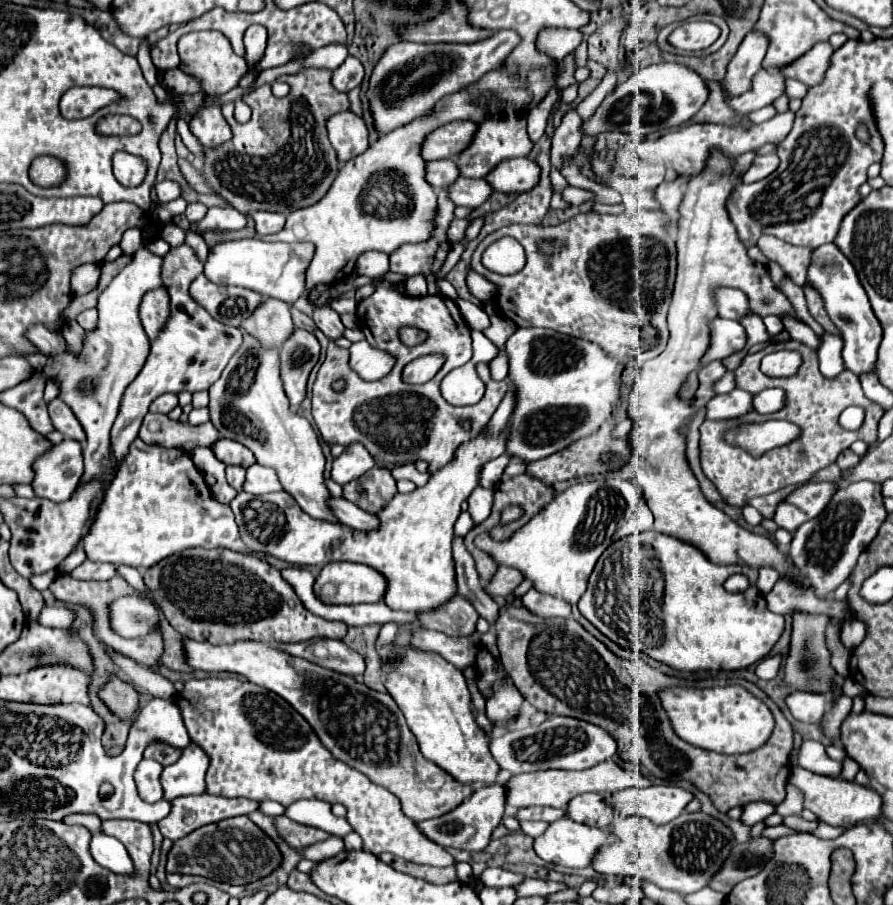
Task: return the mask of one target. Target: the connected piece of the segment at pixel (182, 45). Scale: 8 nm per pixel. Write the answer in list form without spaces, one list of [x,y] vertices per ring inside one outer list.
[[[190,32],[182,36],[177,44],[178,54],[180,56],[179,68],[186,74],[194,76],[200,80],[202,90],[206,90],[208,96],[220,96],[232,90],[238,80],[248,72],[246,60],[234,54],[230,42],[226,42],[224,34],[218,32]]]

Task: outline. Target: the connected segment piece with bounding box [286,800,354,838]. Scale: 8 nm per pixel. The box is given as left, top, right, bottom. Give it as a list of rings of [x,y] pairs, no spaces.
[[[298,800],[286,808],[286,816],[296,820],[298,824],[314,826],[340,838],[354,832],[350,822],[346,822],[346,818],[334,816],[330,808],[326,808],[326,802],[322,800]]]

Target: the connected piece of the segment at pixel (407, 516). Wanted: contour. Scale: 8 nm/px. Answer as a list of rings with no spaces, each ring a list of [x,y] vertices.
[[[484,432],[478,434],[458,448],[456,458],[434,472],[424,488],[416,488],[410,494],[396,494],[388,506],[378,512],[378,530],[370,530],[370,534],[364,530],[350,530],[350,526],[344,524],[310,518],[284,490],[260,496],[240,492],[230,502],[230,508],[240,526],[240,536],[250,550],[264,552],[292,566],[314,566],[338,560],[360,562],[386,578],[388,586],[382,600],[392,610],[434,610],[456,594],[452,530],[460,516],[460,506],[478,486],[482,464],[502,452],[504,438],[488,438]]]

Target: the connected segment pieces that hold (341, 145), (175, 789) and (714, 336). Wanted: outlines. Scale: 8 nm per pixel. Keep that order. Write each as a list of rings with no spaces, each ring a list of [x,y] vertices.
[[[350,110],[330,116],[326,128],[330,144],[338,154],[338,162],[348,162],[368,148],[368,128],[364,120]]]
[[[186,746],[182,750],[182,756],[176,764],[166,766],[162,770],[162,790],[166,800],[174,800],[178,796],[188,796],[188,794],[204,794],[206,792],[206,770],[208,770],[208,758],[206,752],[200,746]]]
[[[718,316],[710,322],[710,346],[702,356],[700,366],[703,367],[712,360],[724,360],[734,352],[740,352],[744,344],[746,344],[744,328],[736,320],[726,320]]]

